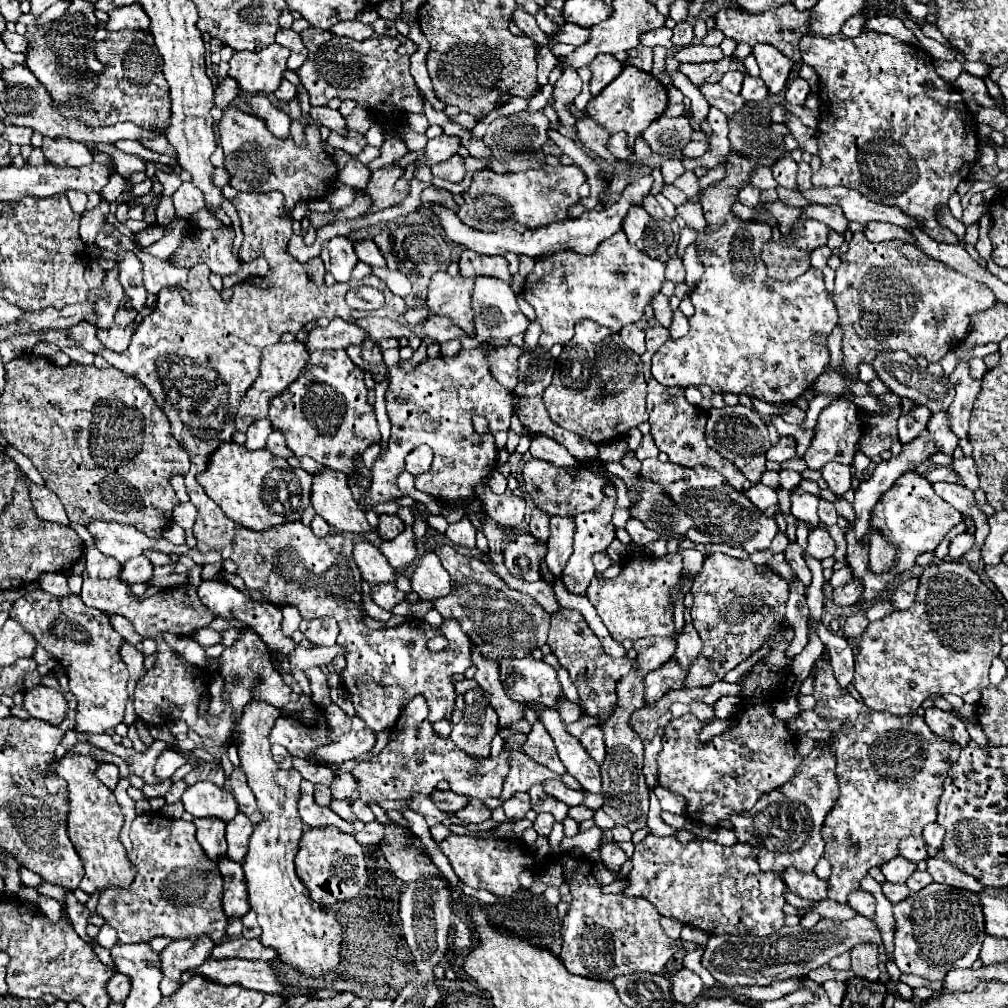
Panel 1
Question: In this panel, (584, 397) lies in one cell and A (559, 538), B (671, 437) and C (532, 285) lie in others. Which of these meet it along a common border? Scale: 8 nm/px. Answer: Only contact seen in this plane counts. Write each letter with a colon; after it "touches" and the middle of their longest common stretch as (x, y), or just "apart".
A: apart
B: touches (646, 387)
C: touches (593, 321)

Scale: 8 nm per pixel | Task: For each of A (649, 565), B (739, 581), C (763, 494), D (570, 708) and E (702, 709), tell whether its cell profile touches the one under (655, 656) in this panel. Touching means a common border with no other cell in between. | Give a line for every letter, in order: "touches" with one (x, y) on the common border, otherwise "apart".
A: touches (653, 636)
B: apart
C: apart
D: apart
E: apart

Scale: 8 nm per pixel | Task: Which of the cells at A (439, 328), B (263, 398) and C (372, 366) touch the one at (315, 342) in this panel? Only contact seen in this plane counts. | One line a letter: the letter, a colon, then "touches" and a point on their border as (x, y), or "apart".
A: apart
B: touches (305, 347)
C: touches (356, 344)

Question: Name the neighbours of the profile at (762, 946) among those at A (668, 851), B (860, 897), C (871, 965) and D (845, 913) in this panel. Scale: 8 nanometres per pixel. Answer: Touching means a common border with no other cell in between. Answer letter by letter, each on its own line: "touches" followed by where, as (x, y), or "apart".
A: touches (747, 935)
B: touches (865, 916)
C: touches (864, 943)
D: touches (839, 919)

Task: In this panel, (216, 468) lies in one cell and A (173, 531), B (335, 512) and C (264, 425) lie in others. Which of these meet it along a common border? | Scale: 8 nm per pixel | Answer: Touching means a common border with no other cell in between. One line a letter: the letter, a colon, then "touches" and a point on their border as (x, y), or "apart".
A: apart
B: touches (310, 490)
C: touches (254, 449)

